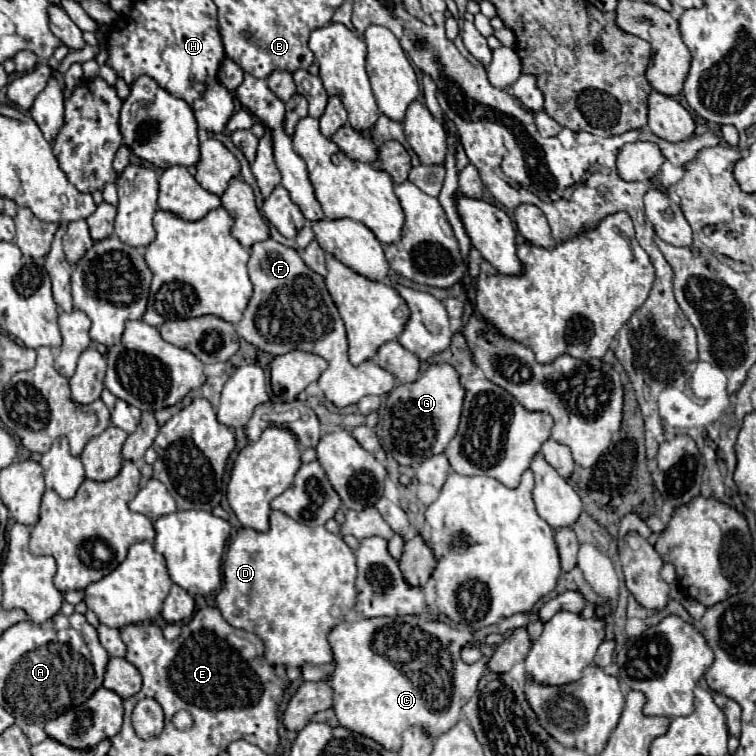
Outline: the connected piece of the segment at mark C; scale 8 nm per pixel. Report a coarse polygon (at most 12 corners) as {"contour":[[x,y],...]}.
{"contour":[[417,616],[327,634],[339,724],[393,752],[439,736],[489,662]]}

